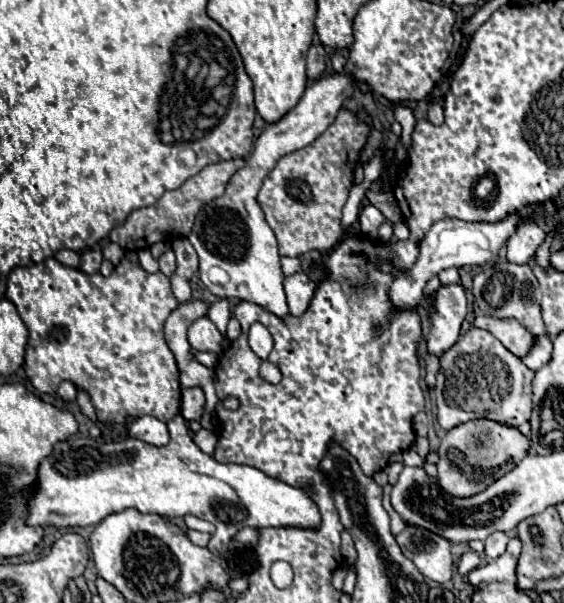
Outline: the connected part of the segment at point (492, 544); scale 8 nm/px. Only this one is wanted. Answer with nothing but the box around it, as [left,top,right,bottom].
[485,532,509,560]

